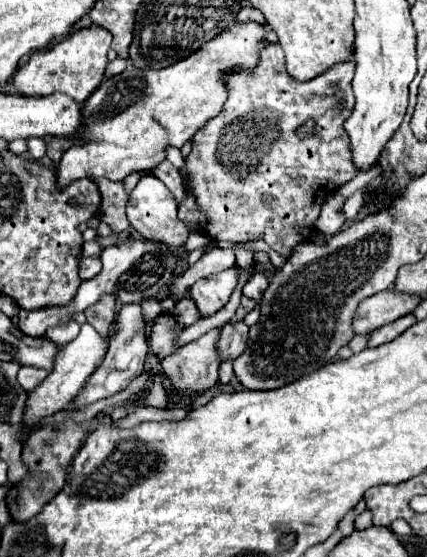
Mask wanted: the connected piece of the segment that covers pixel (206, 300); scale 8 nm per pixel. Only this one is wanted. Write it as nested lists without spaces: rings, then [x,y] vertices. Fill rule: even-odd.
[[[235,267],[221,271],[219,275],[209,275],[207,279],[197,281],[189,289],[189,297],[193,299],[199,315],[209,317],[215,311],[219,311],[229,301],[229,295],[235,289],[235,283],[237,283]]]

